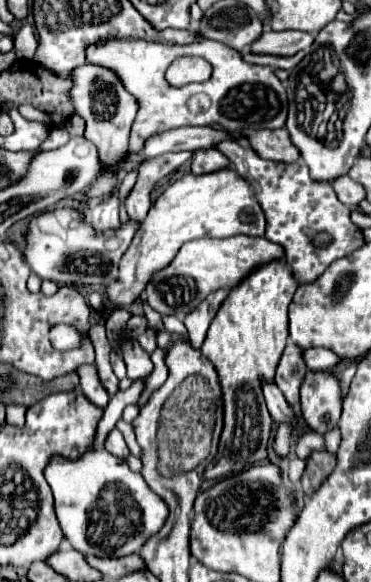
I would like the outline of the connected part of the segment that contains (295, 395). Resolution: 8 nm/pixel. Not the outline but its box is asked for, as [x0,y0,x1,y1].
[275,342,307,406]

